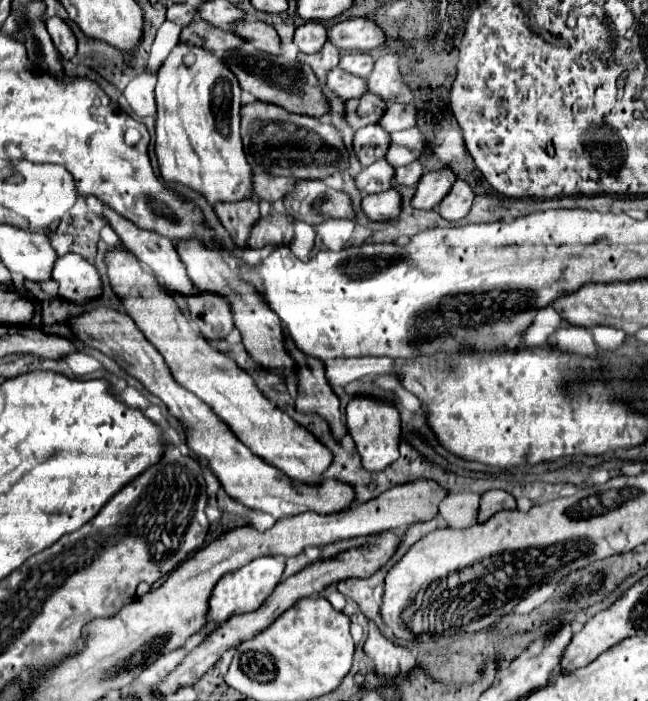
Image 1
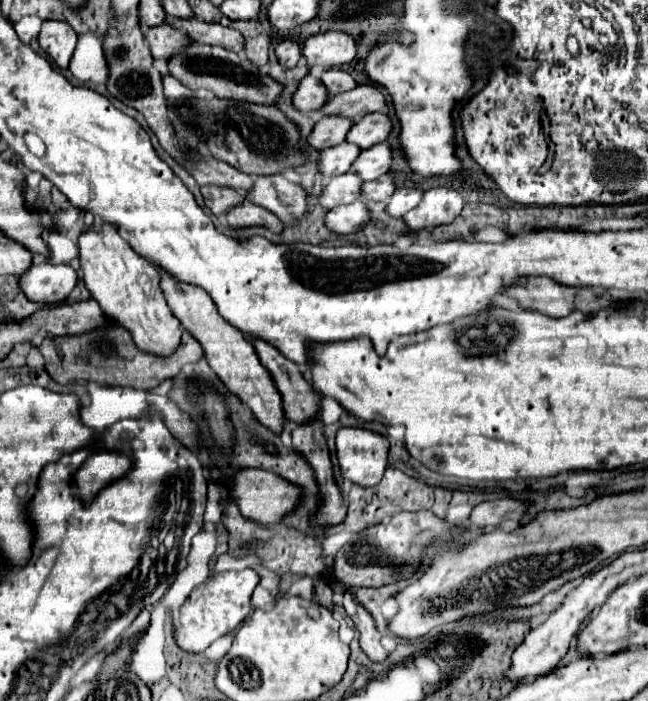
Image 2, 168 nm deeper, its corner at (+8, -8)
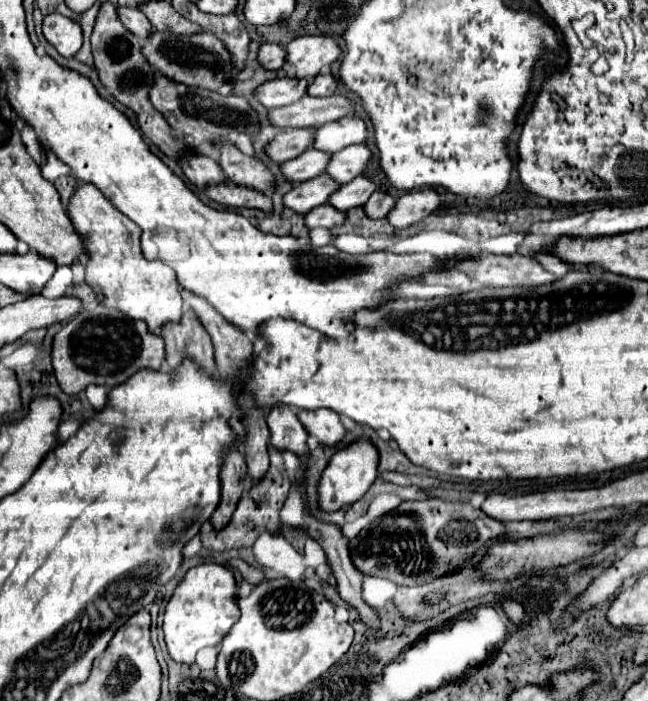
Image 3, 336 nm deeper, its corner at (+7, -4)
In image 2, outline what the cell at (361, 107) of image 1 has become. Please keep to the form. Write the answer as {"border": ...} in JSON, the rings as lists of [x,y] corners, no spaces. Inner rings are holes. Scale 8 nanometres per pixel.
{"border":[[[324,116],[320,122],[314,124],[314,130],[308,136],[308,144],[316,150],[324,150],[330,146],[336,146],[340,142],[344,142],[346,132],[350,130],[350,126],[354,124],[354,120],[350,118],[342,118],[342,116]]]}

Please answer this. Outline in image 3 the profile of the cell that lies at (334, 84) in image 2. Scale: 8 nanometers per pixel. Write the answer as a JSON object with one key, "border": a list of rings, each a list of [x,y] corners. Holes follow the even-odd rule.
{"border":[[[319,74],[311,80],[307,94],[311,96],[331,96],[337,90],[337,80],[333,74]]]}

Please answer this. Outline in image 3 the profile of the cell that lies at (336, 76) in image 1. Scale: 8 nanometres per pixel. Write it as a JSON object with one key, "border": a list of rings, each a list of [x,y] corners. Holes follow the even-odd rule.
{"border":[[[277,78],[261,84],[255,94],[267,108],[289,106],[295,100],[301,100],[307,94],[309,82],[305,78]]]}

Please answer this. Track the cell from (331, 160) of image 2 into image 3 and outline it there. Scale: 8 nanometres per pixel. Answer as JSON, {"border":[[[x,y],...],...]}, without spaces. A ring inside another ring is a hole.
{"border":[[[309,148],[299,158],[287,160],[283,164],[283,174],[291,182],[305,182],[305,180],[311,180],[315,176],[325,174],[331,158],[333,158],[333,154],[329,154],[329,152],[321,152],[321,150]]]}

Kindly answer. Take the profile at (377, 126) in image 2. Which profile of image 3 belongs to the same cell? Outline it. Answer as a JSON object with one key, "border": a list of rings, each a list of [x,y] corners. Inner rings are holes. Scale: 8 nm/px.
{"border":[[[345,116],[331,124],[323,124],[317,130],[313,148],[323,152],[339,152],[351,144],[361,144],[367,140],[367,124],[359,116]]]}

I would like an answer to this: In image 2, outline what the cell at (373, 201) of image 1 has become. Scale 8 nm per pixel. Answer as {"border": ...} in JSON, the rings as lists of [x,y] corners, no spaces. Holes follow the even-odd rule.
{"border":[[[356,200],[348,206],[336,206],[324,216],[324,226],[336,234],[352,234],[364,228],[364,224],[370,220],[368,208]]]}

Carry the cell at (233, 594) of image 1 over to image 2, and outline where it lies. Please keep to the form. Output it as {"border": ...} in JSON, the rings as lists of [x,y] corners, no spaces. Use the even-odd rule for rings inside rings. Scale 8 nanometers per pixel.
{"border":[[[254,570],[212,572],[206,578],[206,582],[196,586],[192,590],[192,594],[186,598],[186,602],[180,606],[180,614],[178,614],[180,626],[174,626],[176,646],[190,654],[204,652],[214,640],[236,630],[240,626],[240,622],[244,622],[244,618],[252,612],[250,596],[258,582],[260,582],[260,578]]]}

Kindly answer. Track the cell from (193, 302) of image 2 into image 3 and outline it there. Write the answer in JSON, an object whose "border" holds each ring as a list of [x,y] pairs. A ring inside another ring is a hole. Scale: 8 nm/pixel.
{"border":[[[275,404],[269,410],[267,416],[267,426],[271,432],[271,444],[277,450],[291,450],[295,454],[299,452],[309,452],[307,450],[307,432],[303,428],[303,424],[299,422],[297,414],[293,410],[289,410],[289,406],[283,404]]]}

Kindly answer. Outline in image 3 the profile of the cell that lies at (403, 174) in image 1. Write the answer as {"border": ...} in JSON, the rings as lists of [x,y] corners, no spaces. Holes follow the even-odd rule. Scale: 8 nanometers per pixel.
{"border":[[[357,176],[355,180],[343,184],[343,188],[339,192],[335,192],[335,196],[331,196],[329,204],[339,208],[339,210],[363,206],[375,190],[377,190],[377,186],[373,180],[369,180],[365,176]]]}

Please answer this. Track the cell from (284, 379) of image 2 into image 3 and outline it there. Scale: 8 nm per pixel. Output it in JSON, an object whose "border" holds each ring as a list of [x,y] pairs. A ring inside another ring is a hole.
{"border":[[[319,408],[317,412],[299,410],[297,416],[299,416],[301,424],[307,428],[307,432],[311,436],[317,436],[319,442],[323,442],[327,446],[337,444],[345,434],[345,428],[339,422],[339,416],[327,408]]]}

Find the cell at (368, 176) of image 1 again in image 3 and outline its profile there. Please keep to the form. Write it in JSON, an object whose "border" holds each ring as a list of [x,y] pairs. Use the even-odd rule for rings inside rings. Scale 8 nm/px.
{"border":[[[323,174],[323,176],[317,176],[315,180],[295,184],[295,188],[285,196],[285,206],[299,214],[307,214],[311,208],[327,204],[331,194],[335,194],[339,188],[341,188],[339,182]]]}

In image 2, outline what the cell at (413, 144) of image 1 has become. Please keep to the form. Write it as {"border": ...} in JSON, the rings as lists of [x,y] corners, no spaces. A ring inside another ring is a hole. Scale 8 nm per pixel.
{"border":[[[386,142],[374,144],[372,148],[366,148],[358,154],[358,160],[354,160],[352,170],[362,176],[362,180],[376,180],[378,176],[386,174],[392,164],[392,154]]]}

